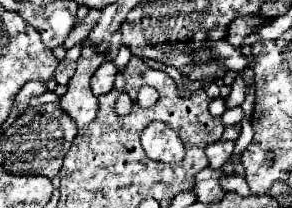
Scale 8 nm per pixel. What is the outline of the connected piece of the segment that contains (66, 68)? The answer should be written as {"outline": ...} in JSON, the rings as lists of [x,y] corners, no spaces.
{"outline":[[[75,45],[73,49],[67,51],[65,59],[57,65],[53,77],[57,79],[59,85],[67,85],[69,79],[73,77],[73,73],[75,73],[75,63],[77,63],[77,59],[79,59],[79,53],[81,53],[81,45]]]}

